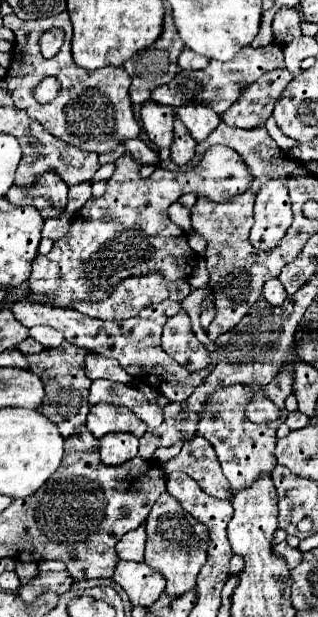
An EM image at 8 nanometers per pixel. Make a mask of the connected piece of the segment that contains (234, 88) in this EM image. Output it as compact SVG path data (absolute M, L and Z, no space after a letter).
M267 45L267 47L257 47L257 49L243 47L239 51L239 55L235 55L235 59L231 59L231 61L211 61L209 67L205 67L201 71L179 71L171 79L171 83L157 87L151 93L151 99L161 105L169 105L169 107L181 107L187 103L207 105L207 107L213 107L221 115L223 111L227 111L227 107L231 107L237 101L237 97L241 95L241 91L247 85L257 81L263 73L279 69L279 67L285 67L281 47L277 47L277 45Z

